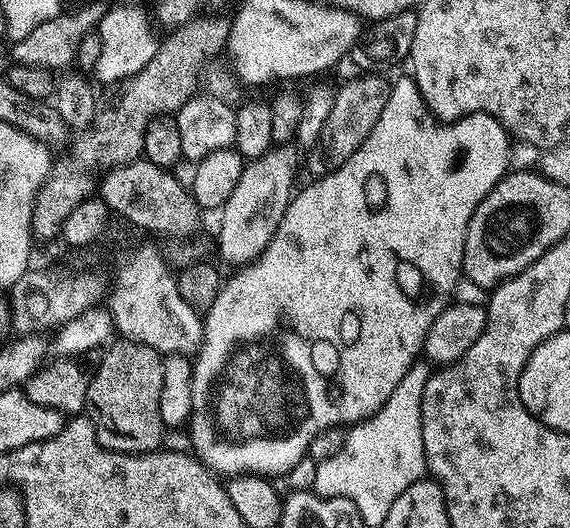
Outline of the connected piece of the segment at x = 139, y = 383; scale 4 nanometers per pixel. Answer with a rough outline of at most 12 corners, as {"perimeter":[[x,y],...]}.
{"perimeter":[[115,341],[86,401],[98,443],[163,445],[163,355]]}

